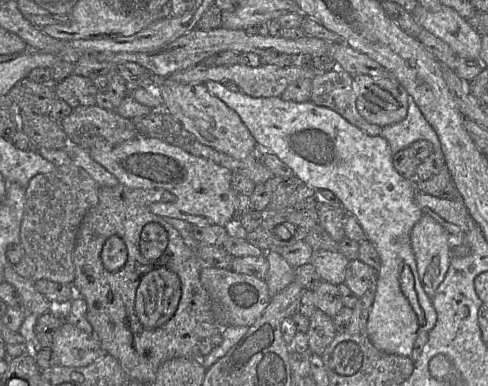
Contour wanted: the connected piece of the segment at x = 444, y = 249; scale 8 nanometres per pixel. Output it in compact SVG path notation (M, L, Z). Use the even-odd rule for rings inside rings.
M429 215L414 225L410 241L423 289L432 298L450 264L450 234Z

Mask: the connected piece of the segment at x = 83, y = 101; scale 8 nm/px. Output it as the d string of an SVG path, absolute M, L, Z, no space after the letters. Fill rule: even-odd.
M73 73L59 82L54 89L57 98L64 100L73 109L96 104L98 89L90 78Z

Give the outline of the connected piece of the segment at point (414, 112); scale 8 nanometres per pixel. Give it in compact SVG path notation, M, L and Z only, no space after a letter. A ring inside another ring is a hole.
M411 97L406 117L399 123L383 127L379 135L387 140L393 154L418 140L429 141L433 145L433 153L441 153L441 143L435 130Z

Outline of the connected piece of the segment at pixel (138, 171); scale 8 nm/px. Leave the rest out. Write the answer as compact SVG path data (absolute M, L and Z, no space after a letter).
M137 136L114 147L93 147L91 157L112 173L122 185L138 189L164 189L175 196L175 200L152 202L149 209L163 218L177 218L192 226L220 225L231 227L236 221L236 197L231 186L233 172L211 160L194 156L185 150L157 138Z

